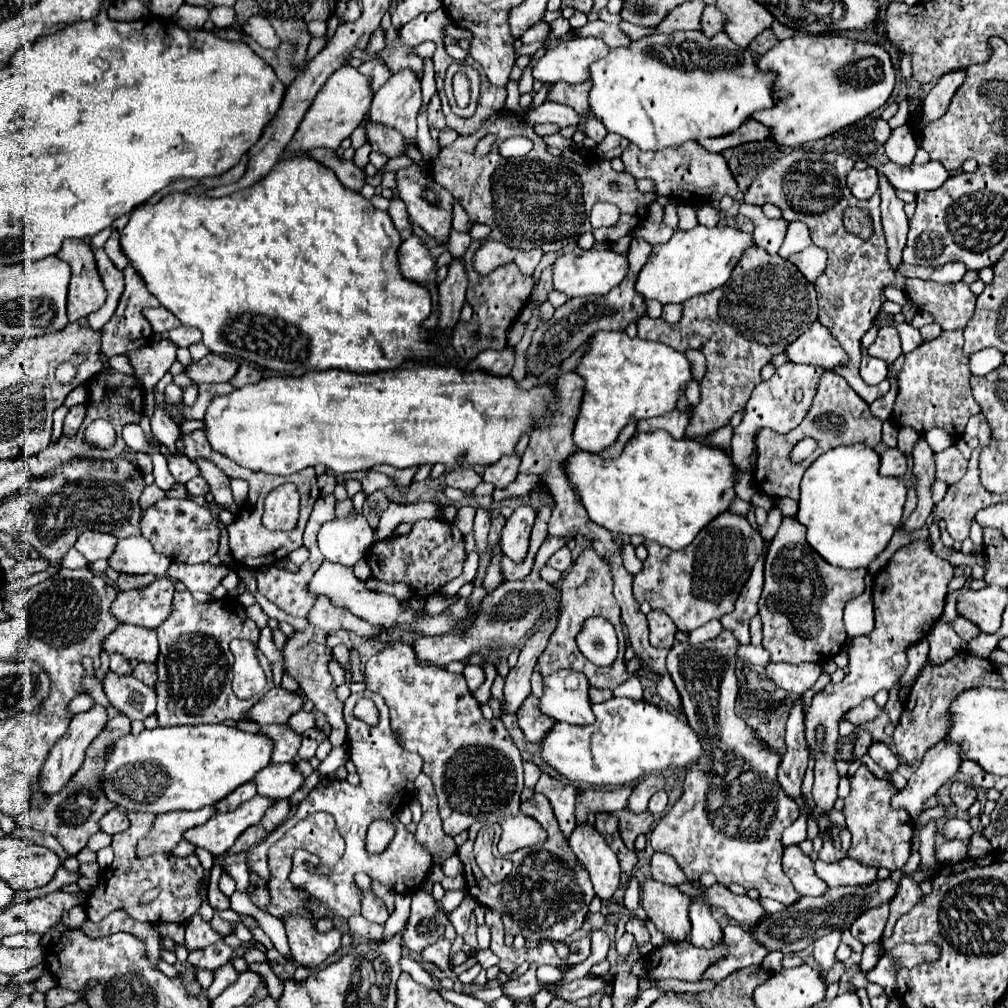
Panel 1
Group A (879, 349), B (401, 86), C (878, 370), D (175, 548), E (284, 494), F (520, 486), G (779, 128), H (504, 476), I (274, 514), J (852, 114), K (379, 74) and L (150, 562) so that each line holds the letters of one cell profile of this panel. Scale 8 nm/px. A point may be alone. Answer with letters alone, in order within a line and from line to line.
A
B
C
D
E I
F
G J
H
K
L

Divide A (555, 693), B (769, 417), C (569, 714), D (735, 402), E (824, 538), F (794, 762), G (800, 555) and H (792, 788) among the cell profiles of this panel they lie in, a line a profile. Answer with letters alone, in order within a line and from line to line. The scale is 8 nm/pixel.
A C
B
D
E
F H
G

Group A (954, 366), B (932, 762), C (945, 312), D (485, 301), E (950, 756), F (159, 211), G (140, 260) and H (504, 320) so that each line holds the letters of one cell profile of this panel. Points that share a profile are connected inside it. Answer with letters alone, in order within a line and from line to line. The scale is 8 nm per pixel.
A
B E
C
D H
F G

